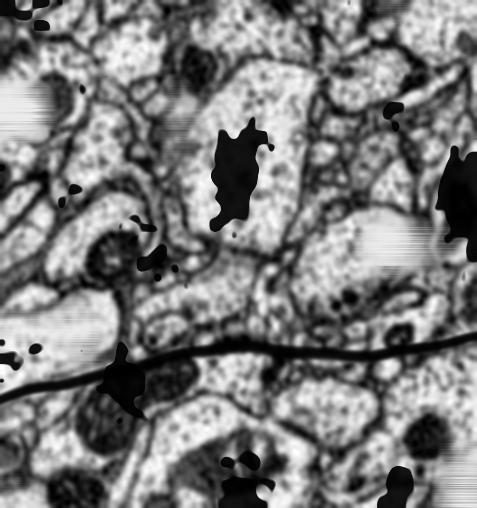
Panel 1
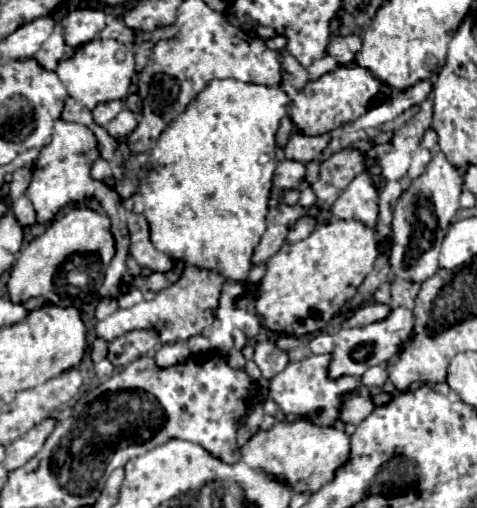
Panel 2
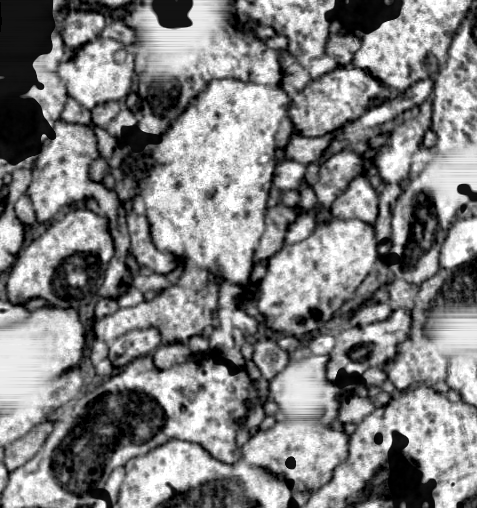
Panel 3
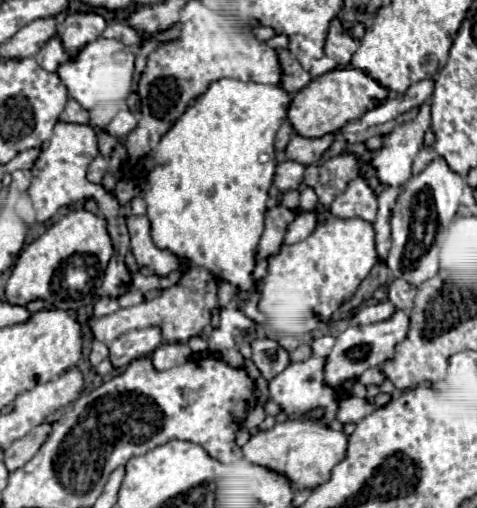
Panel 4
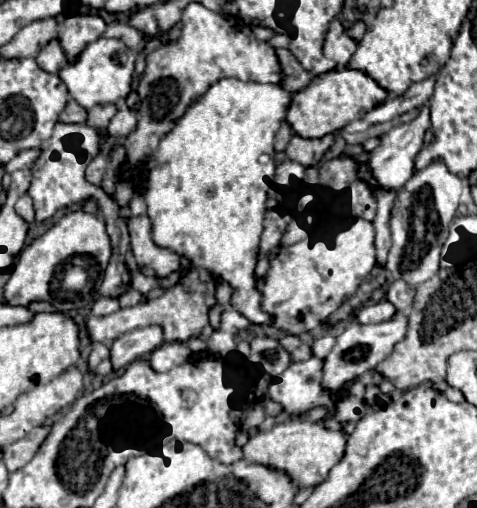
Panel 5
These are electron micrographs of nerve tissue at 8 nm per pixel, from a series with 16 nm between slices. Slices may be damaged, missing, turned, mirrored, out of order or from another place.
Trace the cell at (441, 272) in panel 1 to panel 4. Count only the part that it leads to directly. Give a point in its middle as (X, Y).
(402, 296)

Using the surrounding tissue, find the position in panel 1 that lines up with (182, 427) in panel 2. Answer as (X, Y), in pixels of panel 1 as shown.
(211, 381)

